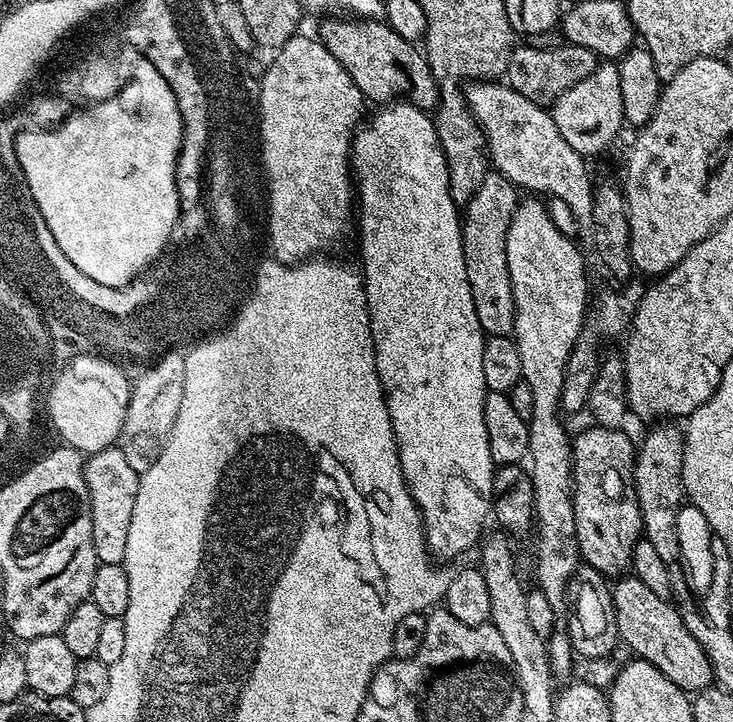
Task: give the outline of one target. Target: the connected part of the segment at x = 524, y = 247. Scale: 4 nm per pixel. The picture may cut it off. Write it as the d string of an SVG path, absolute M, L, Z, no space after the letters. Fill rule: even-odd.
M540 198L538 200L521 199L516 206L516 213L510 222L510 230L506 234L506 258L508 259L508 269L510 270L510 282L512 283L512 293L514 294L514 306L516 307L516 331L514 339L518 346L518 354L522 354L522 378L530 386L530 391L534 393L534 414L528 421L528 429L530 430L530 446L528 447L527 459L532 460L530 463L530 475L532 485L534 486L534 506L536 507L536 515L534 517L534 532L540 535L540 541L536 544L536 580L538 589L546 596L553 610L557 614L563 613L566 608L568 599L568 583L574 574L577 564L581 563L580 551L578 550L578 542L576 541L576 527L574 526L574 506L572 505L572 440L570 436L564 433L564 424L562 413L560 411L560 399L562 398L562 374L566 374L566 358L570 354L570 350L574 346L574 342L579 338L580 331L584 329L586 313L590 308L590 292L588 296L588 287L590 281L587 278L586 270L582 254L577 247L577 241L570 236L564 236L558 230L558 226L554 226L554 222L550 222L548 217L548 209L545 201Z

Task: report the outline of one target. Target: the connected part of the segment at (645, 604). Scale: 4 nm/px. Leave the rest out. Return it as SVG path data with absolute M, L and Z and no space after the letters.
M628 574L613 585L612 600L615 603L617 635L637 659L650 662L670 682L689 694L711 687L713 668L706 652L686 629L679 609L669 599L659 598L635 576Z

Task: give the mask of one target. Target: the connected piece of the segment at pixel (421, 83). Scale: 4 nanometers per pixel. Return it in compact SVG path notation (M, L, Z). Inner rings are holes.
M328 18L318 31L318 39L342 62L342 70L350 74L354 86L369 101L407 98L413 106L425 110L435 109L440 103L440 88L428 65L428 57L413 41L394 34L388 23L379 19Z

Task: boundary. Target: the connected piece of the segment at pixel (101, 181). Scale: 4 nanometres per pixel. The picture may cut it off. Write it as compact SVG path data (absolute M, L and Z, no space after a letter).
M147 62L140 63L138 75L126 86L122 94L98 100L89 103L87 108L81 109L65 127L61 128L60 135L36 134L28 131L17 137L16 145L19 149L19 160L24 160L24 169L28 171L28 180L32 180L36 201L48 213L52 232L56 232L56 240L64 244L64 252L72 255L72 261L79 263L80 268L88 272L88 276L96 276L96 280L104 280L104 284L120 284L120 280L128 280L128 276L132 276L132 272L136 272L136 268L140 268L144 260L148 260L148 257L158 257L168 248L172 232L181 216L182 209L176 189L176 159L183 138L183 122L180 119L178 102L175 101L170 86L166 84L161 74L158 74L158 70Z

